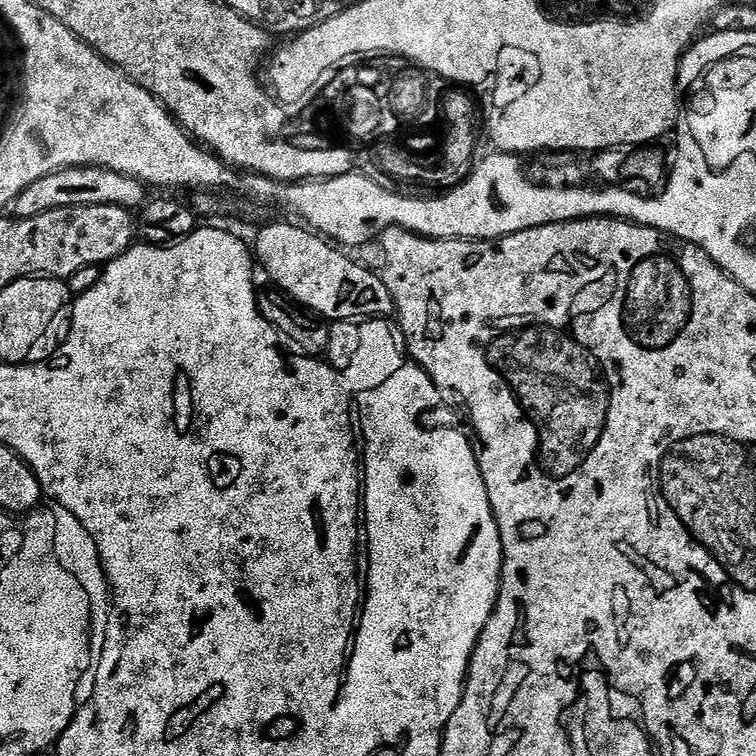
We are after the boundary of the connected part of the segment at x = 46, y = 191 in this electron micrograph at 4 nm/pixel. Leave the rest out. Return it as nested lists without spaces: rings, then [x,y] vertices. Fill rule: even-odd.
[[[74,166],[63,168],[54,174],[46,174],[32,182],[18,194],[18,198],[10,206],[10,212],[15,219],[25,220],[38,214],[46,214],[59,208],[77,208],[78,206],[122,206],[136,210],[145,203],[146,186],[138,178],[120,174],[118,170],[110,170],[102,166]]]

